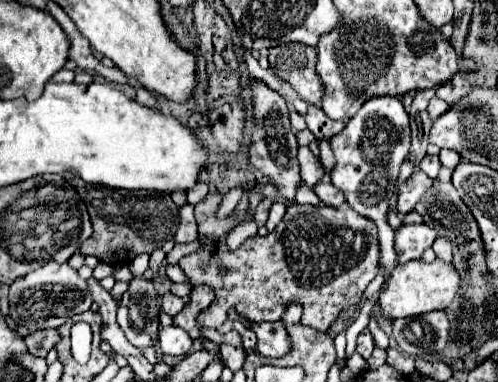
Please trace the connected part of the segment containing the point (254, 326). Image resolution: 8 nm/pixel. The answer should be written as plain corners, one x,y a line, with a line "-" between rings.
251,321
251,331
257,335
255,355
283,357
285,353
289,353
289,349
291,349
289,335
279,321
275,321
275,323
255,323
255,321

